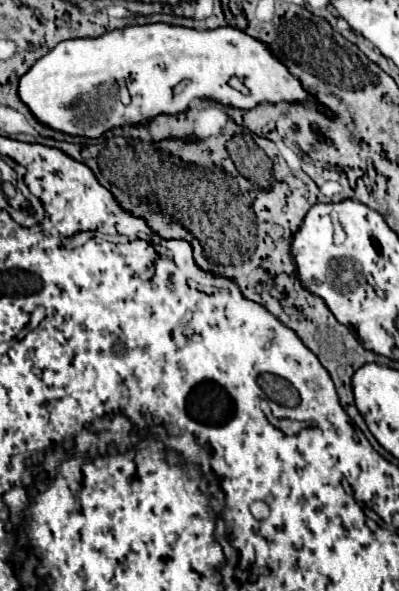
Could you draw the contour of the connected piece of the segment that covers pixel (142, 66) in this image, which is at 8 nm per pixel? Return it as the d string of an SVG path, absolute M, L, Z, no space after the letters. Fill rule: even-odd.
M144 24L144 26L126 26L126 28L120 28L120 30L112 30L112 32L106 32L102 36L96 36L96 38L74 38L74 40L62 40L54 50L50 50L46 56L42 56L32 68L30 72L26 72L22 78L20 78L20 88L18 88L18 94L22 98L22 102L32 110L32 114L46 126L54 128L54 130L60 130L60 132L66 132L66 134L72 134L72 136L88 136L88 138L99 138L106 130L114 128L114 126L126 126L128 118L136 118L136 114L144 114L144 118L148 118L148 114L156 116L156 114L180 114L184 112L190 102L194 98L214 98L218 100L220 104L228 104L228 106L236 106L236 108L252 108L256 106L256 102L304 102L308 106L316 106L320 112L328 114L328 108L322 106L316 98L312 98L310 94L304 94L304 88L300 86L300 80L298 78L292 78L292 74L288 74L288 70L284 70L284 64L282 62L276 62L276 58L272 58L272 54L268 54L268 46L264 46L262 42L256 42L252 36L236 30L236 28L216 28L216 30L196 30L196 28L182 28L182 26L170 26L170 24ZM230 78L238 78L246 88L248 88L248 94L240 94L238 90L230 88L228 86L228 80ZM120 82L126 82L126 88L130 92L130 104L122 104L120 100Z

